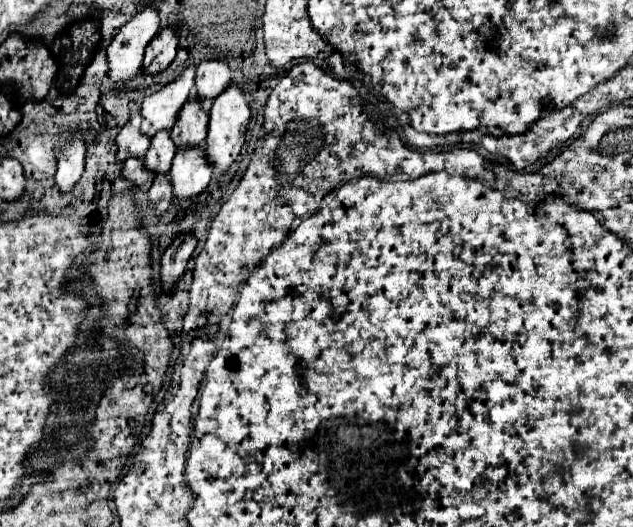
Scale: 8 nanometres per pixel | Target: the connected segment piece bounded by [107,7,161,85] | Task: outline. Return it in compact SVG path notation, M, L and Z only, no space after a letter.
M145 7L131 17L107 47L109 77L121 85L141 73L147 43L159 33L161 17L155 7Z

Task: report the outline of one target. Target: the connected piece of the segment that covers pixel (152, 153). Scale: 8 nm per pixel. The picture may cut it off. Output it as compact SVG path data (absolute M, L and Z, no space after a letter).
M159 131L157 137L151 139L151 147L145 153L145 167L153 173L169 173L171 161L175 157L175 143L169 131Z

